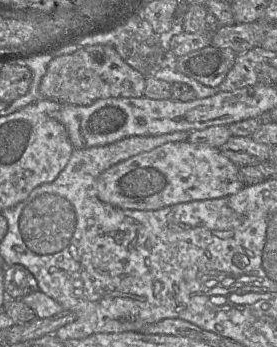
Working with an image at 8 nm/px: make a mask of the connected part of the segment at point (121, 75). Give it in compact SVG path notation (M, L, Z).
M89 45L53 58L40 81L39 91L43 98L84 106L109 97L141 97L145 86L146 76L128 65L114 47Z

